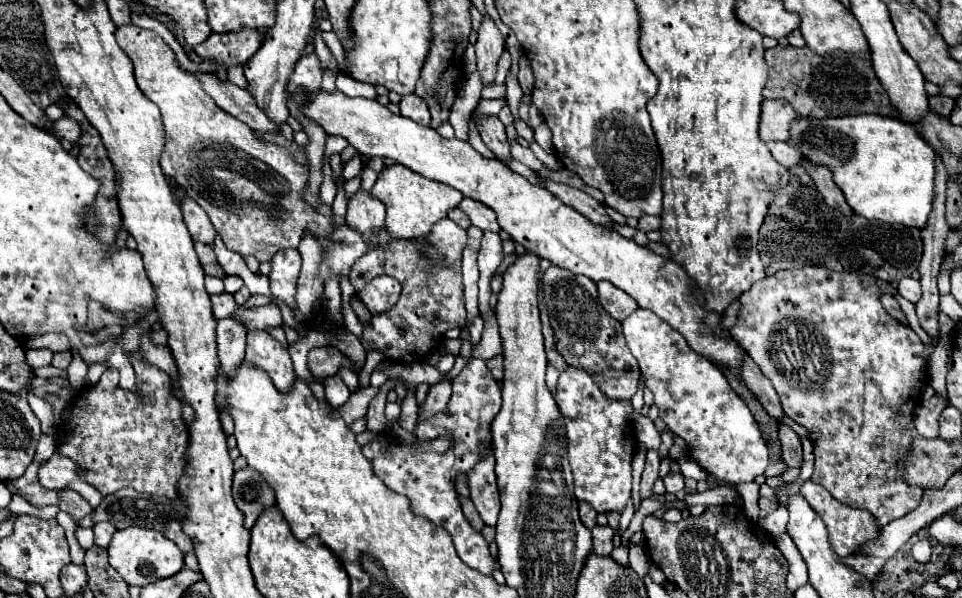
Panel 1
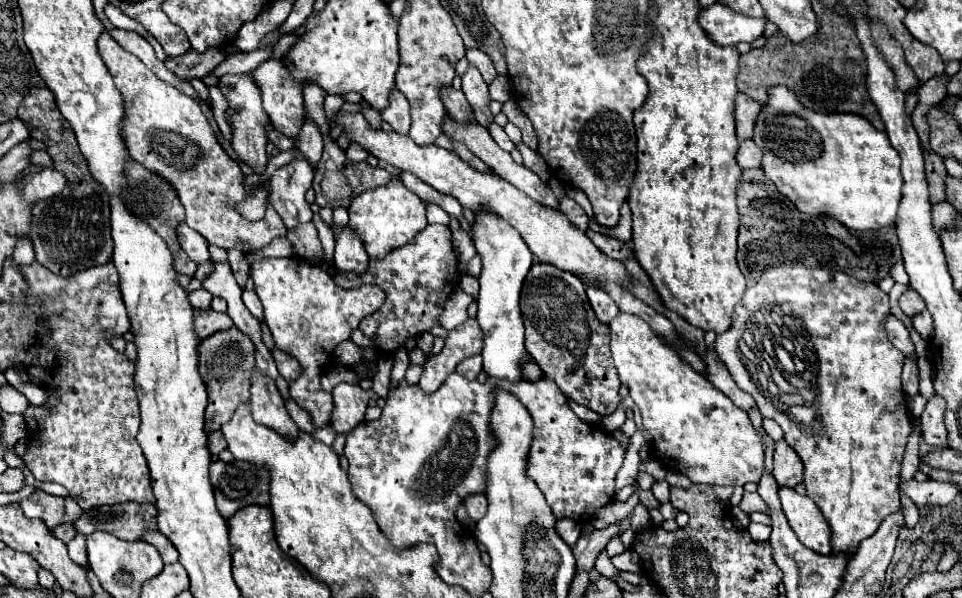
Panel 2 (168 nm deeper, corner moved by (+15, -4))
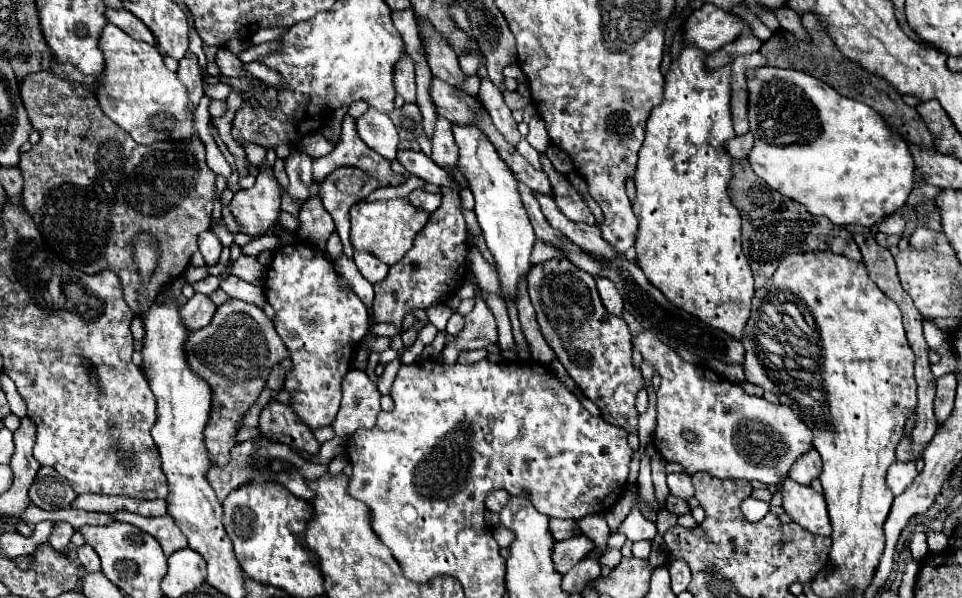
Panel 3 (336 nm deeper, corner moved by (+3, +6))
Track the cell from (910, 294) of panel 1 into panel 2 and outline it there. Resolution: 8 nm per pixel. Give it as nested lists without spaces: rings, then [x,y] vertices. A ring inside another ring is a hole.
[[[905,291],[899,297],[899,307],[907,317],[913,317],[925,309],[925,301],[921,299],[921,295],[917,295],[917,291]]]

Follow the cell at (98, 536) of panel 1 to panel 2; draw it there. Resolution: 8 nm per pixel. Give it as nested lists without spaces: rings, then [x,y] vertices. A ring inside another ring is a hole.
[[[77,533],[69,543],[67,543],[67,547],[69,547],[69,557],[77,563],[77,565],[81,565],[81,567],[85,567],[87,565],[87,547],[85,547],[85,535],[83,533]]]

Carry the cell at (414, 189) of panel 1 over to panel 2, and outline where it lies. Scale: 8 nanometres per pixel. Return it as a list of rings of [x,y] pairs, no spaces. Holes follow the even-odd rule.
[[[395,177],[383,187],[375,187],[373,191],[365,191],[353,197],[349,205],[349,227],[357,229],[357,233],[363,237],[369,257],[381,259],[381,255],[409,243],[427,225],[425,209],[427,203],[409,191],[399,177]]]

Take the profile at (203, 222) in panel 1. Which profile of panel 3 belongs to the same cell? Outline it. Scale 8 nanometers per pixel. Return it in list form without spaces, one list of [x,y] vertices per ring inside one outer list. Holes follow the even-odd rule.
[[[205,231],[199,237],[199,251],[205,259],[205,265],[217,265],[219,263],[219,255],[221,255],[221,241],[215,237],[213,231]]]

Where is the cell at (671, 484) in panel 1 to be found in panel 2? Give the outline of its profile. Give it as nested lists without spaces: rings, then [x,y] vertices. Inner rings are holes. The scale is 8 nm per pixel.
[[[655,481],[651,491],[653,491],[653,495],[655,495],[655,499],[659,503],[667,503],[669,501],[669,485],[667,485],[667,481]]]

